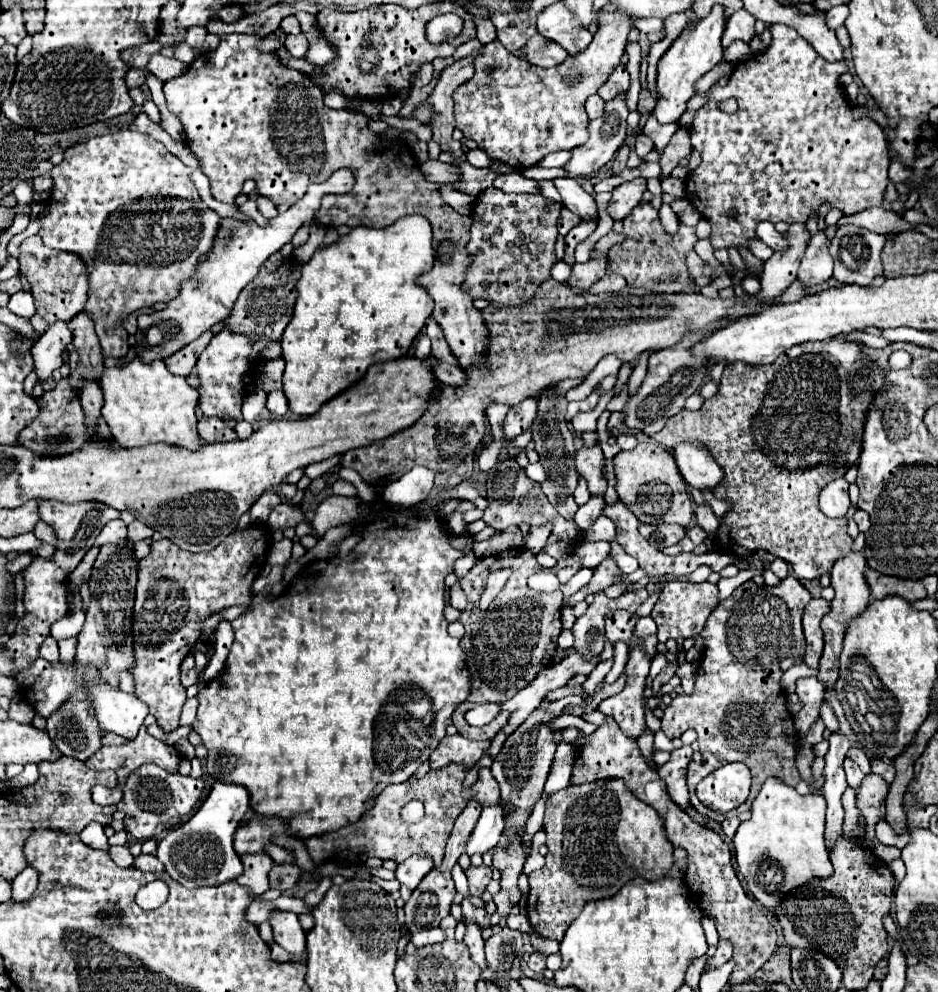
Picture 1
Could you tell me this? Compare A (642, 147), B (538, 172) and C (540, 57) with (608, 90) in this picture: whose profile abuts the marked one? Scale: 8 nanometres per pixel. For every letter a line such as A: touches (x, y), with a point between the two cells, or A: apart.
A: apart
B: apart
C: apart

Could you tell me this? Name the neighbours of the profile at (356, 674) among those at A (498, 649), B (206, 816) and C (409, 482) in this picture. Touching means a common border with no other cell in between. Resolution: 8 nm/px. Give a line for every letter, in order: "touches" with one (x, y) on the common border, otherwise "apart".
A: touches (469, 677)
B: touches (242, 786)
C: touches (399, 509)

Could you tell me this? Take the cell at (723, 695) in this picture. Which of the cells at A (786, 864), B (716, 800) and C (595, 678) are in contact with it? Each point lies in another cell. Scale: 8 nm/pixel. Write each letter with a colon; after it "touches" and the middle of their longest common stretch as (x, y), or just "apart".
A: touches (766, 780)
B: touches (743, 765)
C: apart

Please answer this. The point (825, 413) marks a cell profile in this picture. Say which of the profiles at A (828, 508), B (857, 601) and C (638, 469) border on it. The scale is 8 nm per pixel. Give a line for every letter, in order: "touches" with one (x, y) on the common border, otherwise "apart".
A: touches (819, 504)
B: touches (838, 559)
C: touches (660, 444)

